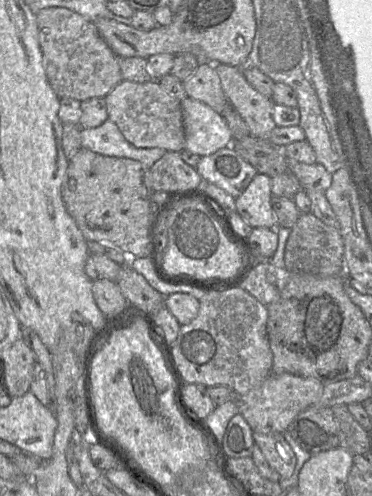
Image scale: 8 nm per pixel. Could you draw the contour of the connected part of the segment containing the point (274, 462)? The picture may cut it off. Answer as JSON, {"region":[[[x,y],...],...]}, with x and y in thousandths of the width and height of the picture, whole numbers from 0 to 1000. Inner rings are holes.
{"region":[[[680,871],[680,885],[720,935],[747,952],[753,962],[780,964],[796,938],[796,921],[761,873]]]}

